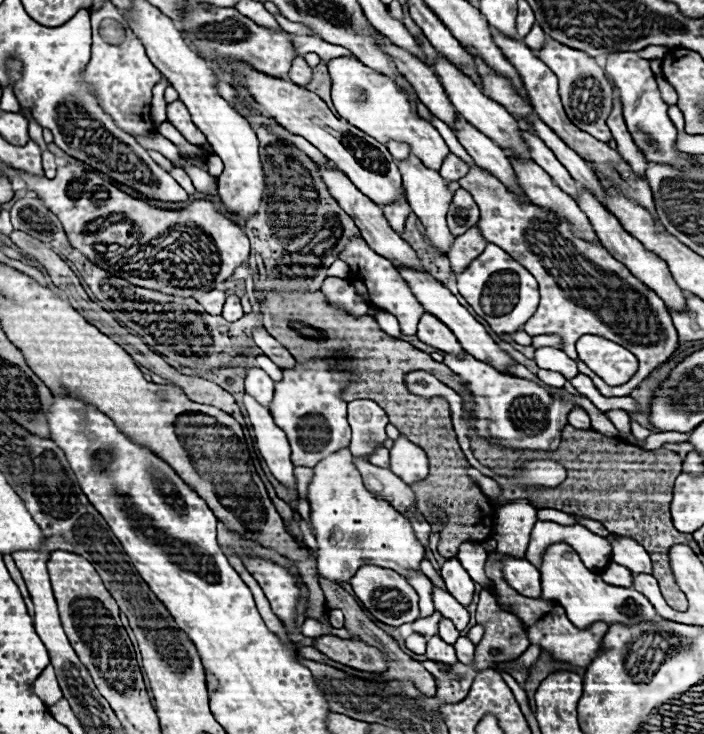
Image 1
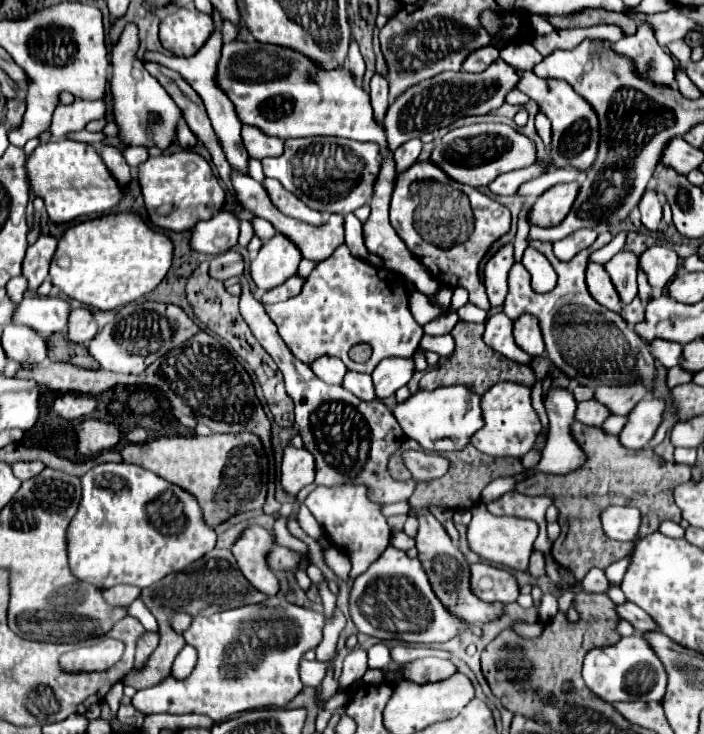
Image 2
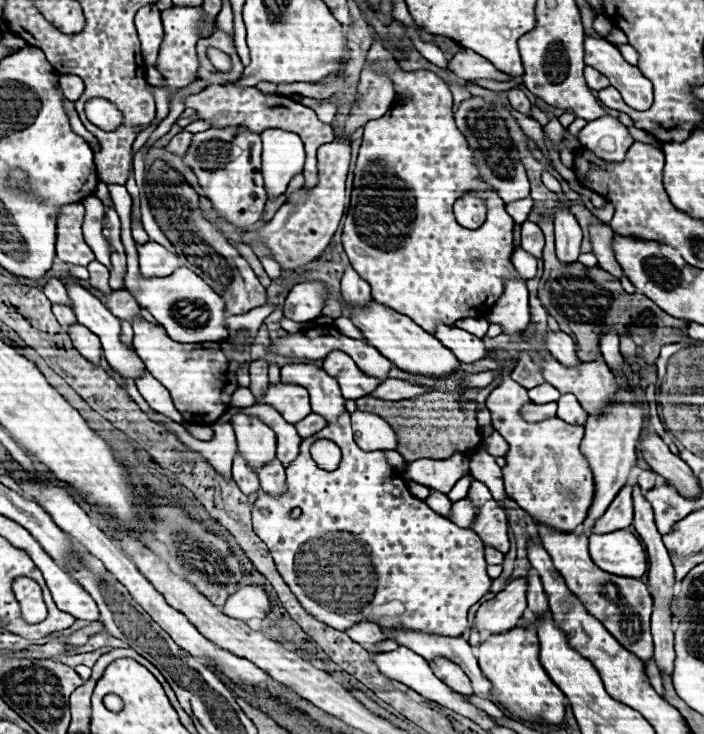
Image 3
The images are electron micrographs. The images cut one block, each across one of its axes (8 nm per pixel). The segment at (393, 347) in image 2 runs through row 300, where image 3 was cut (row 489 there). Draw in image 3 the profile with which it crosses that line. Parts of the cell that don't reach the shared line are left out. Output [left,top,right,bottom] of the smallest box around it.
[252,412,490,636]

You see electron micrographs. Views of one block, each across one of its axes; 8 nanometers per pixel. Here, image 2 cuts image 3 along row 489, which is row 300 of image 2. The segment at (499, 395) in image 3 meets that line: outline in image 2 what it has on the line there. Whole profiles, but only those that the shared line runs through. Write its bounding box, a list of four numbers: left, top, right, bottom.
[504,232,656,388]

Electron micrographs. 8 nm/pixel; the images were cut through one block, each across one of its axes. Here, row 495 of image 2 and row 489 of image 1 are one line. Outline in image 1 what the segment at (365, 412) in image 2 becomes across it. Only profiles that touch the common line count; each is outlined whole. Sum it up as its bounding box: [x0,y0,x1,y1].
[354,458,418,514]

